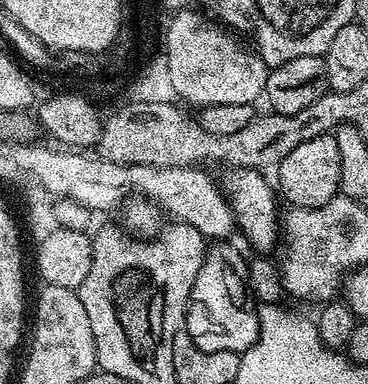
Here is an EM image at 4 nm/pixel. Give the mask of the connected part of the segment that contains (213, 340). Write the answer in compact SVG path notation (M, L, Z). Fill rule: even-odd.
M215 243L210 246L201 263L201 271L193 283L191 299L187 307L187 330L193 343L202 353L242 353L259 334L259 310L257 301L248 288L245 258L231 243Z

